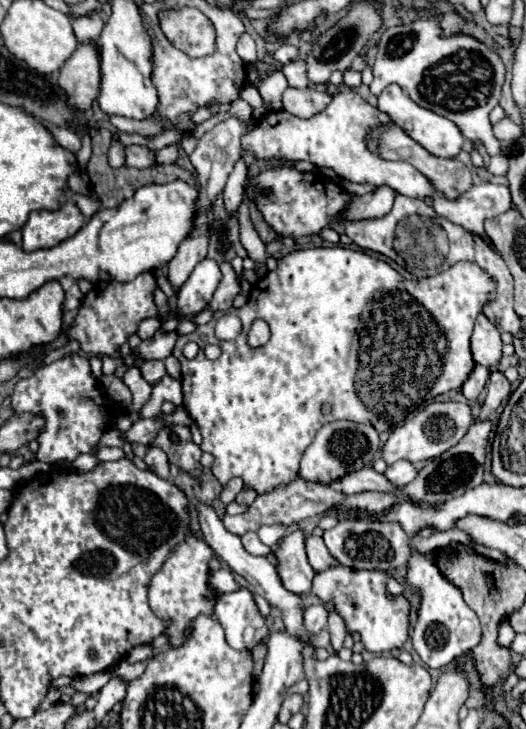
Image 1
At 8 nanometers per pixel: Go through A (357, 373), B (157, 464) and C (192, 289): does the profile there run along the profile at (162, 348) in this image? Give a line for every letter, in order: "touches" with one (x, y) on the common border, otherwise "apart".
A: touches (174, 344)
B: apart
C: touches (167, 331)

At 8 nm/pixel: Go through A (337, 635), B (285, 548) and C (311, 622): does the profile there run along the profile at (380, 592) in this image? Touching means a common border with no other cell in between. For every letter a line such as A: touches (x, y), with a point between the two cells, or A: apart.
A: touches (341, 617)
B: touches (312, 582)
C: touches (323, 603)

